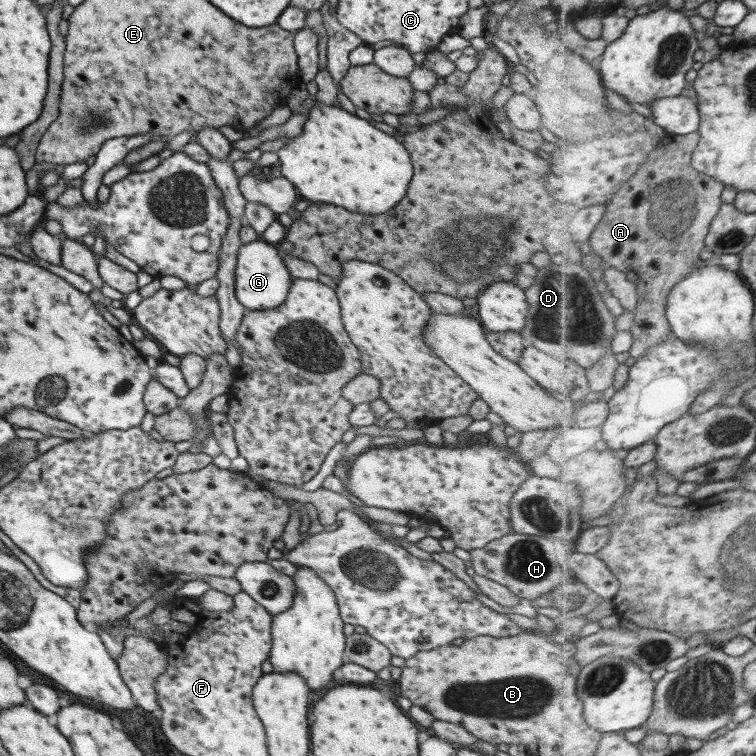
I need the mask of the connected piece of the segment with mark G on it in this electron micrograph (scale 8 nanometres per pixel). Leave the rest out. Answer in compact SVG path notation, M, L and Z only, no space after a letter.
M262 239L239 245L234 269L234 295L245 310L258 311L279 306L286 297L290 278L287 267L283 265L282 258L275 250L275 245Z

